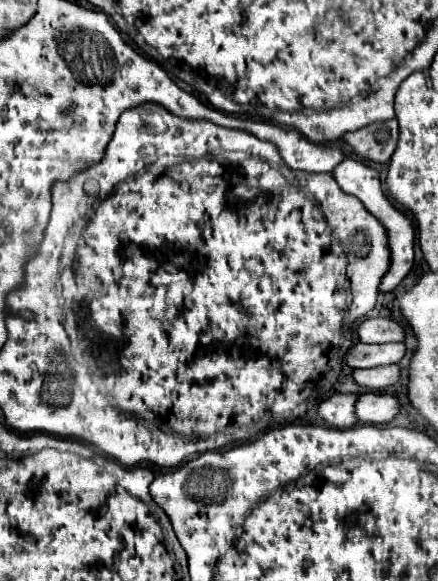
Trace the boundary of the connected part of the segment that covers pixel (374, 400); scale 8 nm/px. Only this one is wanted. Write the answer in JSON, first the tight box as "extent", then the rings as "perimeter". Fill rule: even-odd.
{"extent":[355,393,399,423],"perimeter":[[[363,393],[355,403],[355,415],[359,423],[389,423],[399,413],[399,401],[393,395]]]}

